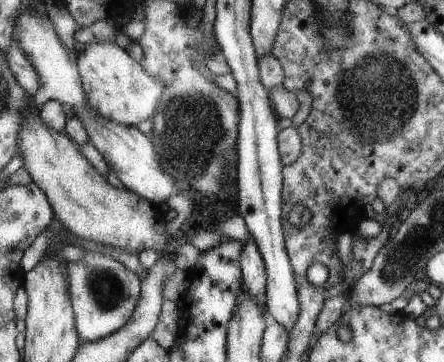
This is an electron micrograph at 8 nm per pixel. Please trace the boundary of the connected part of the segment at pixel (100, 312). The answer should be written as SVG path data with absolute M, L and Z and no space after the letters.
M87 250L80 262L68 261L68 278L81 344L100 340L126 326L135 314L143 294L140 276L103 252Z

